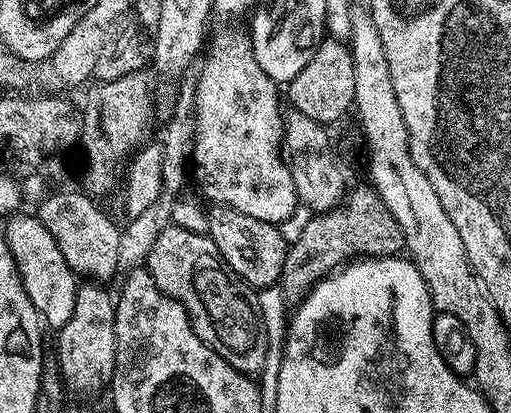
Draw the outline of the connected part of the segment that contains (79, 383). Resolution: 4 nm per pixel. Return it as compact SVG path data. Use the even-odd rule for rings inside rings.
M82 282L76 294L76 310L72 318L57 329L58 353L56 359L62 374L63 385L78 396L90 396L107 387L114 376L116 358L116 338L114 337L115 297L110 296L109 287L98 282Z

